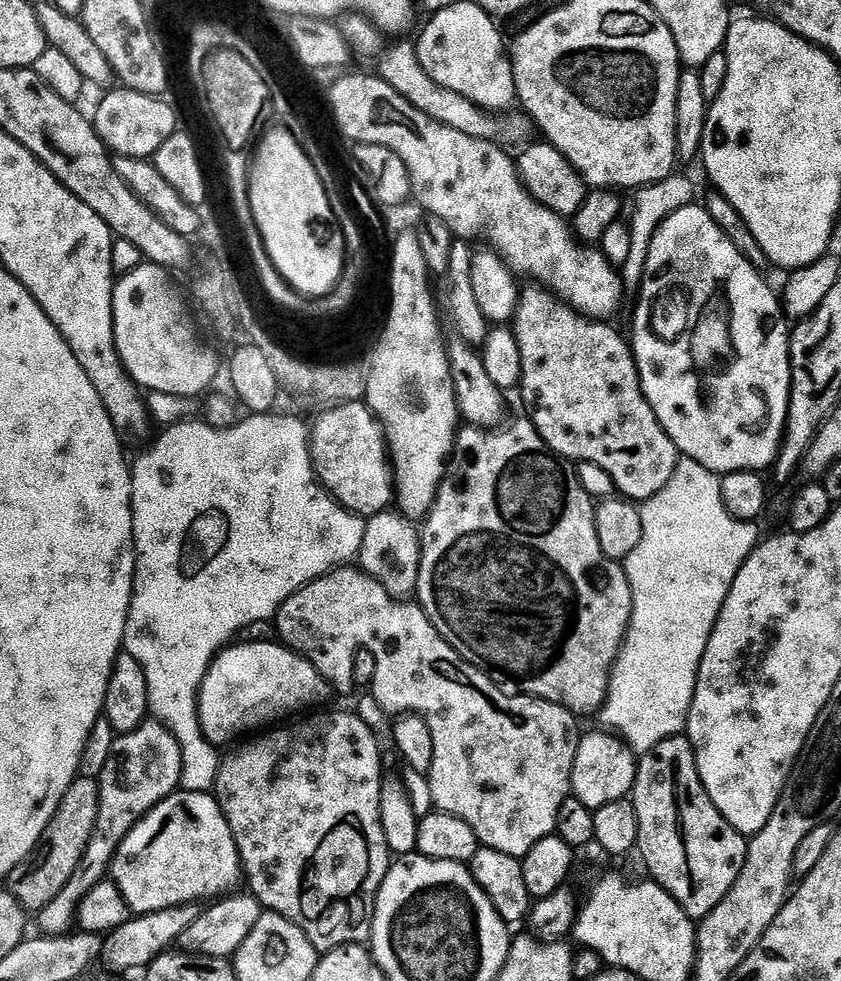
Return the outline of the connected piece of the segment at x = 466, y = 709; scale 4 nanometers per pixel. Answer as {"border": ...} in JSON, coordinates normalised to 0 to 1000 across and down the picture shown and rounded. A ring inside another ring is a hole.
{"border":[[[410,577],[400,580],[397,583],[389,583],[383,589],[378,589],[354,601],[334,618],[332,624],[328,625],[326,635],[332,655],[335,654],[340,660],[348,661],[348,666],[352,669],[367,673],[372,677],[372,684],[382,687],[383,691],[390,693],[391,698],[396,702],[400,700],[404,705],[420,704],[419,671],[421,663],[428,662],[445,667],[447,686],[440,698],[440,706],[442,705],[444,712],[447,713],[448,720],[457,726],[466,726],[465,728],[496,726],[507,736],[507,740],[511,740],[511,749],[516,752],[516,777],[511,781],[509,788],[507,788],[507,792],[511,809],[514,810],[514,819],[522,827],[553,836],[564,846],[567,857],[574,863],[597,866],[597,871],[622,875],[636,860],[644,858],[644,854],[660,849],[661,839],[663,838],[663,826],[668,826],[668,818],[673,818],[680,811],[679,786],[683,785],[684,770],[687,769],[692,751],[692,743],[690,744],[688,740],[685,739],[688,738],[687,732],[678,724],[673,724],[659,716],[641,714],[639,709],[625,709],[622,707],[603,709],[589,697],[591,694],[581,686],[570,685],[564,679],[559,679],[523,649],[521,642],[511,634],[511,630],[504,625],[498,615],[472,614],[451,593],[439,588],[436,584],[423,577]]]}

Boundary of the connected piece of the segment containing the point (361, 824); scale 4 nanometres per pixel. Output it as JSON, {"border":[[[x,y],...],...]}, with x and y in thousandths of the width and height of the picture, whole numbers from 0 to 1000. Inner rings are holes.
{"border":[[[380,726],[377,730],[371,730],[367,734],[357,734],[353,738],[339,737],[337,740],[328,740],[325,746],[315,745],[313,748],[306,749],[303,752],[296,753],[296,758],[287,760],[282,767],[276,767],[272,771],[268,770],[262,776],[262,784],[259,785],[259,793],[257,794],[257,801],[254,810],[257,817],[262,819],[264,830],[269,834],[269,838],[273,842],[273,846],[278,850],[278,858],[281,864],[285,867],[285,879],[288,882],[289,892],[293,894],[293,901],[297,904],[298,912],[304,914],[304,918],[309,920],[310,927],[328,930],[335,936],[340,936],[345,940],[350,940],[364,952],[364,956],[369,956],[369,960],[377,968],[389,968],[391,966],[401,966],[408,962],[433,962],[442,953],[442,933],[447,931],[447,912],[454,903],[454,899],[459,895],[464,884],[464,867],[460,860],[459,850],[455,849],[454,830],[452,829],[453,804],[454,794],[452,795],[452,758],[447,755],[447,750],[442,747],[442,742],[428,730],[422,730],[419,726]]]}

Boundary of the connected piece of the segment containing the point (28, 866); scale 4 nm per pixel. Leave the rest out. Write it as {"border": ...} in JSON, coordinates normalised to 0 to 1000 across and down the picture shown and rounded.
{"border":[[[92,790],[90,796],[74,809],[74,818],[69,818],[69,826],[64,826],[64,834],[50,846],[50,854],[40,862],[40,866],[17,887],[12,887],[7,898],[7,907],[24,920],[33,932],[46,932],[69,911],[74,911],[74,903],[83,899],[88,887],[93,887],[93,879],[98,879],[98,871],[102,871],[102,862],[107,862],[107,854],[117,838],[117,813],[119,800],[113,795]]]}

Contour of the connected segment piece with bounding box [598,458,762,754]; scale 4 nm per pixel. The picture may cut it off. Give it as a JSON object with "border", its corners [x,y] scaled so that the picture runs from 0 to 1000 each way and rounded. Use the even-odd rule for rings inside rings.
{"border":[[[811,467],[804,472],[801,483],[797,491],[788,499],[773,508],[765,511],[761,518],[761,527],[763,528],[763,552],[759,552],[759,561],[749,565],[747,570],[741,572],[742,584],[747,587],[749,601],[751,602],[751,632],[747,635],[747,647],[742,649],[742,657],[737,661],[737,667],[732,670],[732,676],[728,679],[728,693],[723,697],[723,709],[718,714],[718,721],[711,727],[711,734],[715,734],[717,741],[724,747],[736,748],[742,757],[756,769],[771,767],[782,756],[787,756],[798,750],[807,750],[817,743],[818,725],[825,712],[828,702],[828,688],[835,675],[835,667],[839,667],[839,654],[844,654],[844,646],[851,637],[854,626],[863,614],[863,610],[870,600],[873,589],[878,585],[880,578],[887,573],[889,566],[899,560],[906,543],[899,539],[898,533],[887,530],[875,530],[863,520],[859,512],[859,499],[856,498],[857,486],[853,482],[839,479],[830,471]]]}

